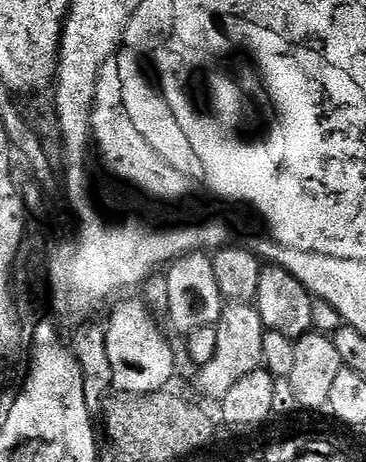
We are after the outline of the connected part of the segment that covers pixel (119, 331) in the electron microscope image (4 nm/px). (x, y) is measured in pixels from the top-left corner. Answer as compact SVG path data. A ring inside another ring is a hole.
M132 298L121 299L112 317L106 320L105 344L113 371L112 387L116 392L125 392L123 395L128 398L155 396L169 387L176 372L176 356L156 325L157 317L139 299L128 299Z

